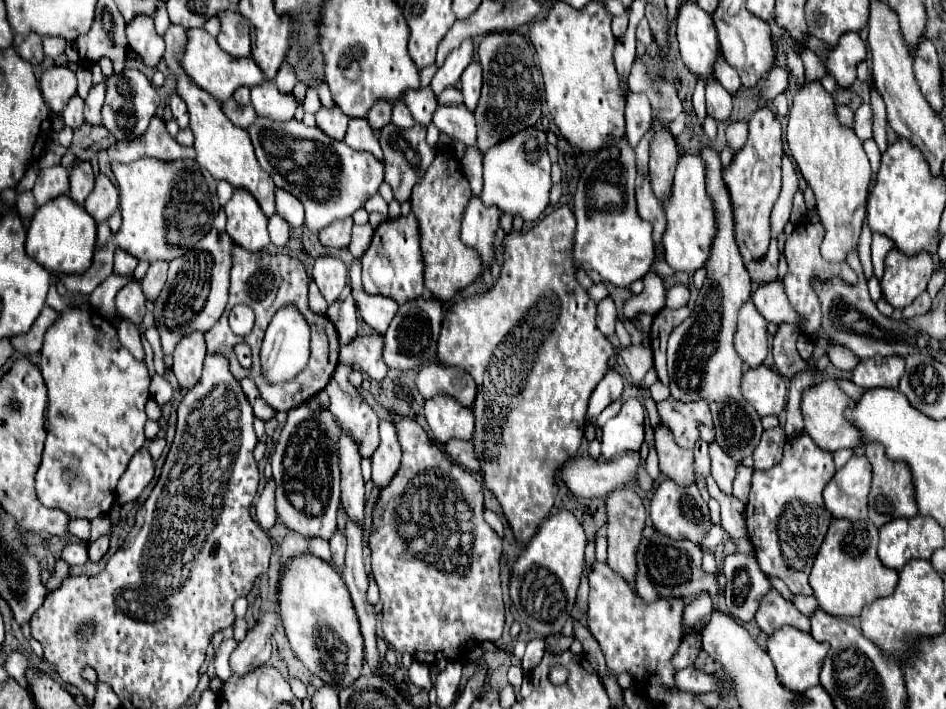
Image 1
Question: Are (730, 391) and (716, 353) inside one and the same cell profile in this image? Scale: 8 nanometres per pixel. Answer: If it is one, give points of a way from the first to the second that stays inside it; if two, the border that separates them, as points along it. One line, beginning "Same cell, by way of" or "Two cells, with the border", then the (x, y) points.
Same cell, by way of (726, 372)

